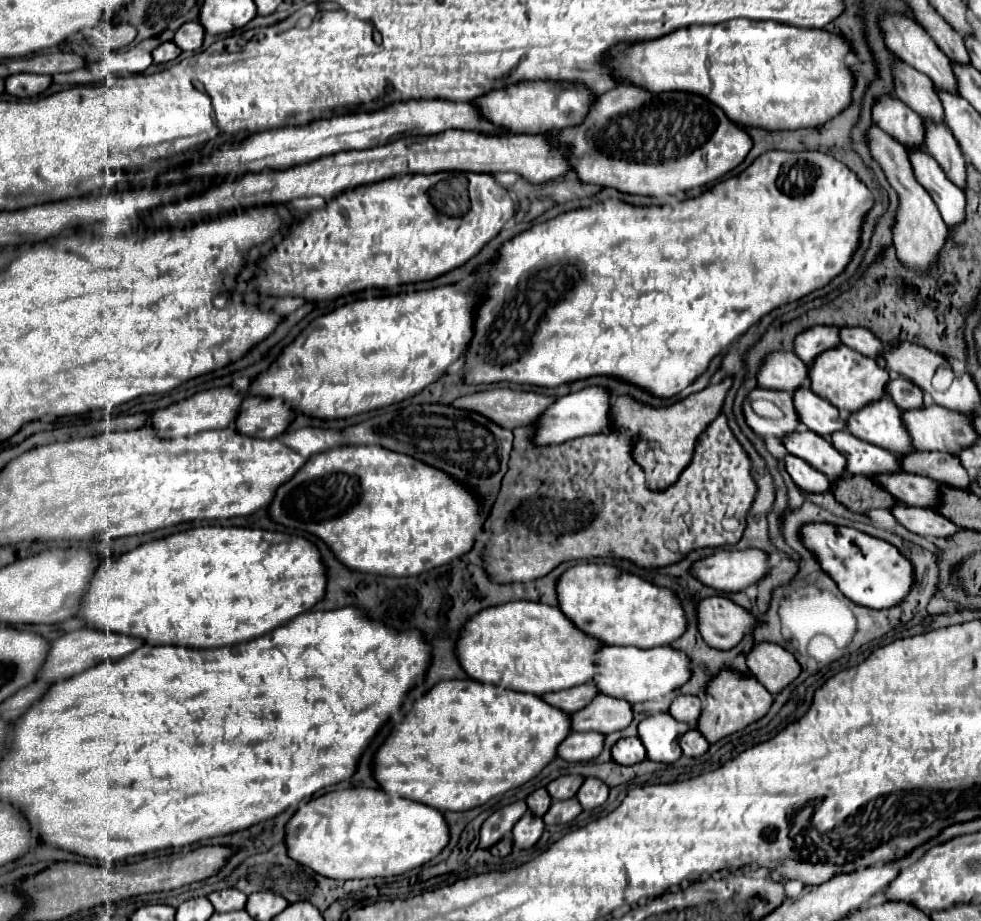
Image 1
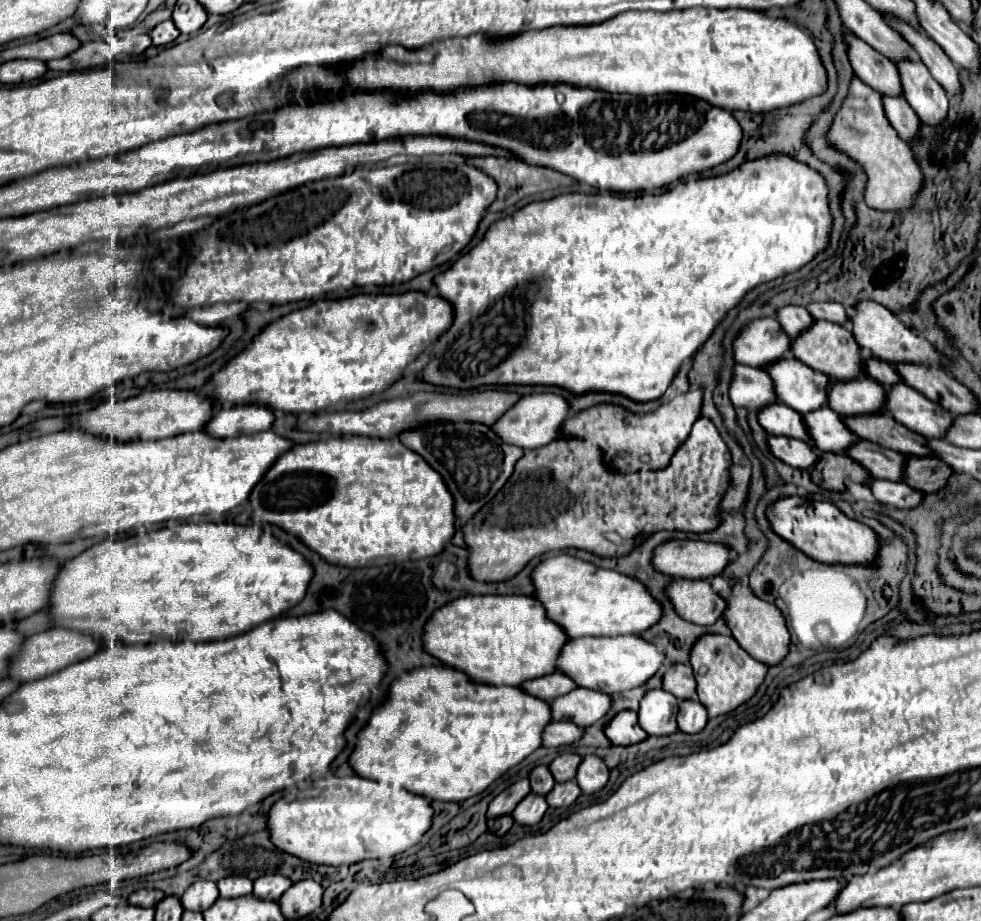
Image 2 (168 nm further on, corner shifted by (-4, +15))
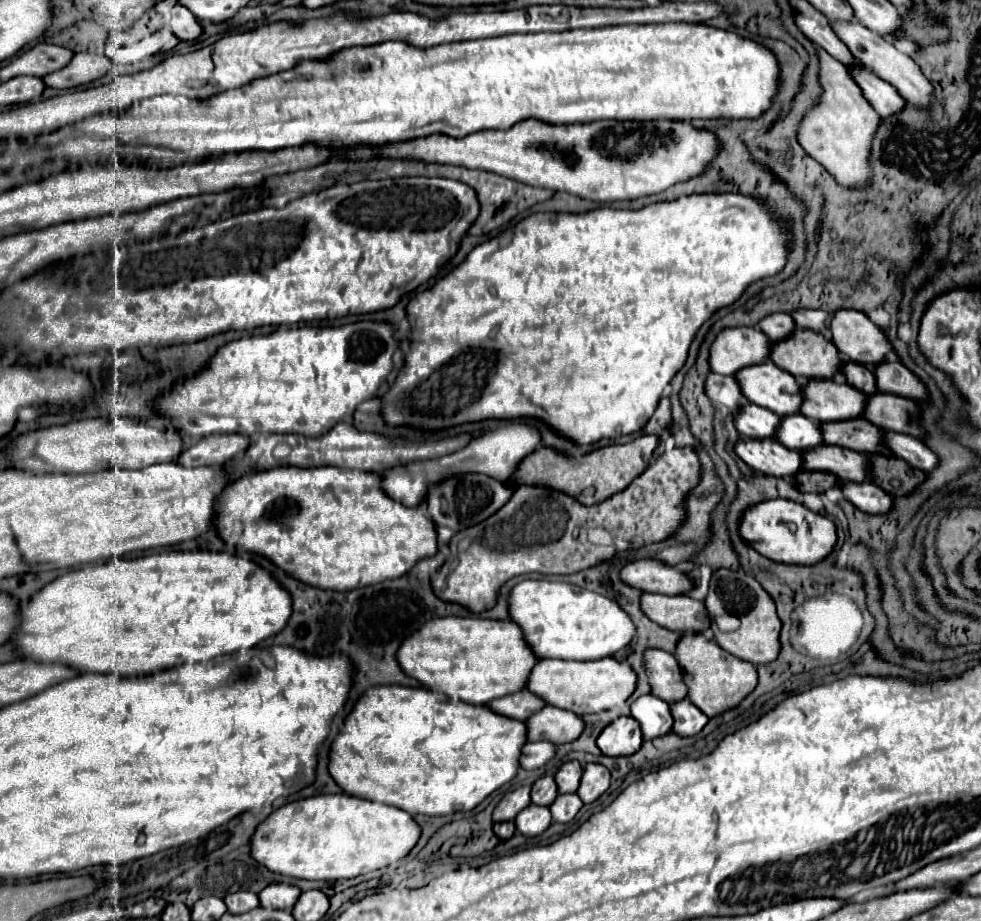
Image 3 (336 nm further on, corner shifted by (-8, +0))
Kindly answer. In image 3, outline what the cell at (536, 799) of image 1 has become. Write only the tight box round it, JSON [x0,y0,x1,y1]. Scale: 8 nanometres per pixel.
[531,777,557,807]

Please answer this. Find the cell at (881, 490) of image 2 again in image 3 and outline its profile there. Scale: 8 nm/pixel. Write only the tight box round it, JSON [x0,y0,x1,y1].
[837,481,893,515]

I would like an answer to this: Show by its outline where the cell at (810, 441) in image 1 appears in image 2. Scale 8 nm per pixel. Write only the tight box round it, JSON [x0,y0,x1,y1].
[759,404,811,442]

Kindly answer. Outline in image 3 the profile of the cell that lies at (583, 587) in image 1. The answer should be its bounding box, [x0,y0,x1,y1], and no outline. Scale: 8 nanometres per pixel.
[507,581,635,661]

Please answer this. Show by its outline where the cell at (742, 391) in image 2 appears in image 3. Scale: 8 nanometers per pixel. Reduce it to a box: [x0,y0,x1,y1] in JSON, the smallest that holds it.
[705,373,745,413]

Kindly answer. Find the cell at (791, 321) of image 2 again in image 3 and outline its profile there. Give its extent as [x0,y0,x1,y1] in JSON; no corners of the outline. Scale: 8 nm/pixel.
[759,313,795,343]

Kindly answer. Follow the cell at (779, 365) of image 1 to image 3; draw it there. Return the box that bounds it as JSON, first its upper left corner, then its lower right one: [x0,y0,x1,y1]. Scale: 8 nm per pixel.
[709,327,771,375]

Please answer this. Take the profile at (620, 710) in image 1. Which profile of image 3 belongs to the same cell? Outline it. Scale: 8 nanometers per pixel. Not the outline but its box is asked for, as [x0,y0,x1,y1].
[527,705,583,745]

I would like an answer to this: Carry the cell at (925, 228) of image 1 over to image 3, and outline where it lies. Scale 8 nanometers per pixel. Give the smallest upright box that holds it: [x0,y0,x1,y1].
[797,45,879,187]

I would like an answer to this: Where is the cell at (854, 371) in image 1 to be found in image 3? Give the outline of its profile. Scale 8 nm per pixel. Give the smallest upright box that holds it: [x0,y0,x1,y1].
[769,329,843,379]

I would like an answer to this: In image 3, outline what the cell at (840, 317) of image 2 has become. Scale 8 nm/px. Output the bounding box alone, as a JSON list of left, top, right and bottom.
[791,309,829,335]

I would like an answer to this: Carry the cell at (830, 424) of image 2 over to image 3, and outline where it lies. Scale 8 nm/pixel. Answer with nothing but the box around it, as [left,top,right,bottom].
[777,415,823,451]

